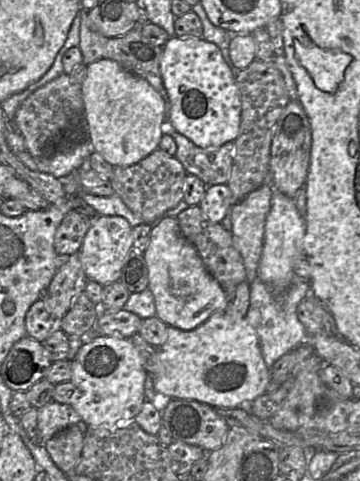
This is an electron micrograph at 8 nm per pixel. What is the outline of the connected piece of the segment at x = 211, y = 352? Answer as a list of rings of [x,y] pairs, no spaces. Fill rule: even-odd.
[[[226,311],[211,315],[192,330],[168,326],[167,340],[157,348],[154,373],[154,389],[170,399],[197,400],[214,408],[238,408],[251,404],[267,391],[270,368],[267,367],[255,329],[246,318],[232,317]]]

